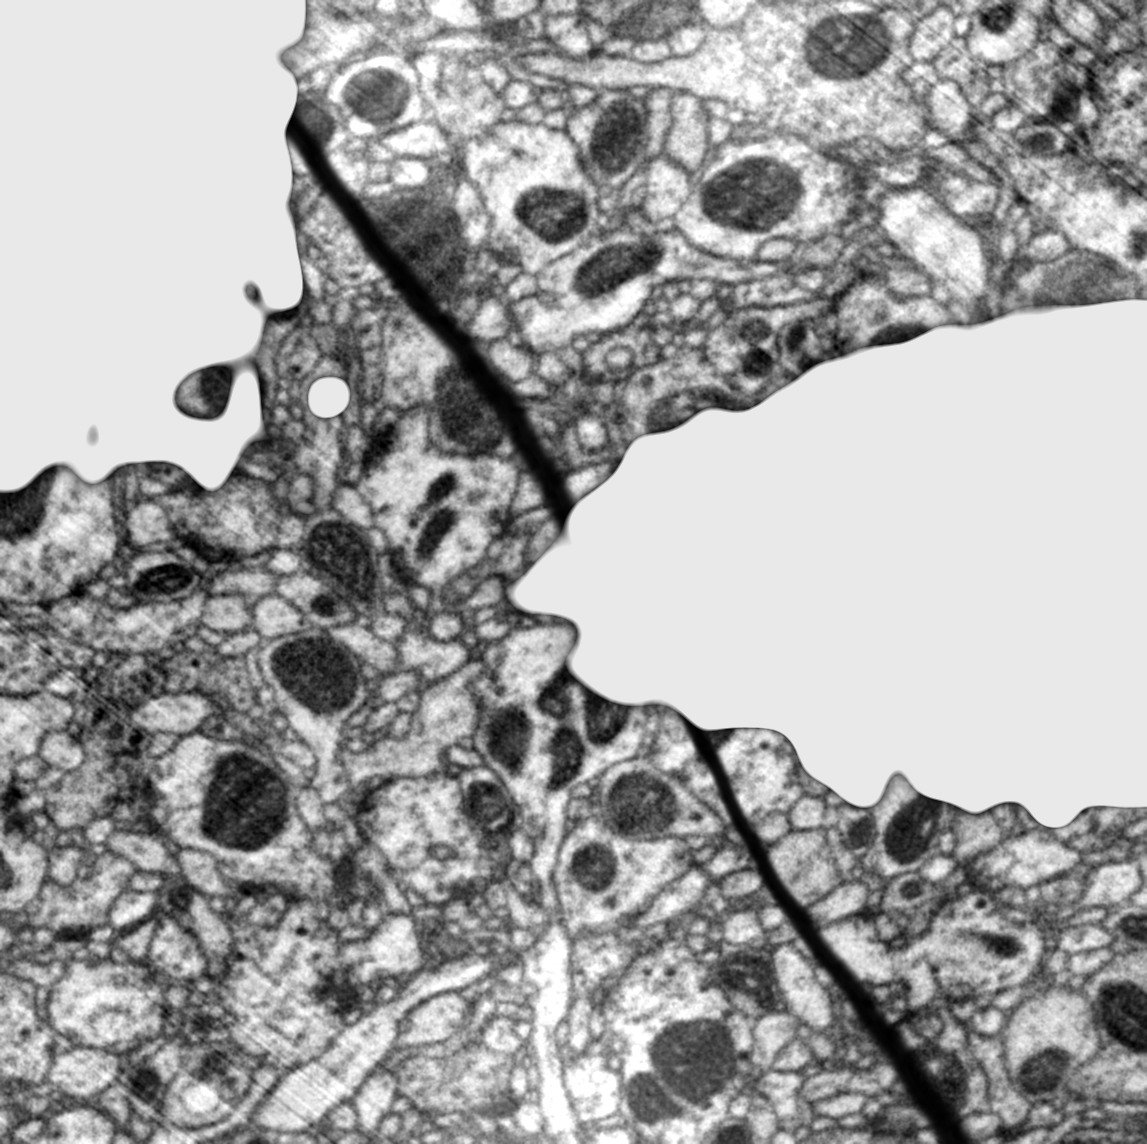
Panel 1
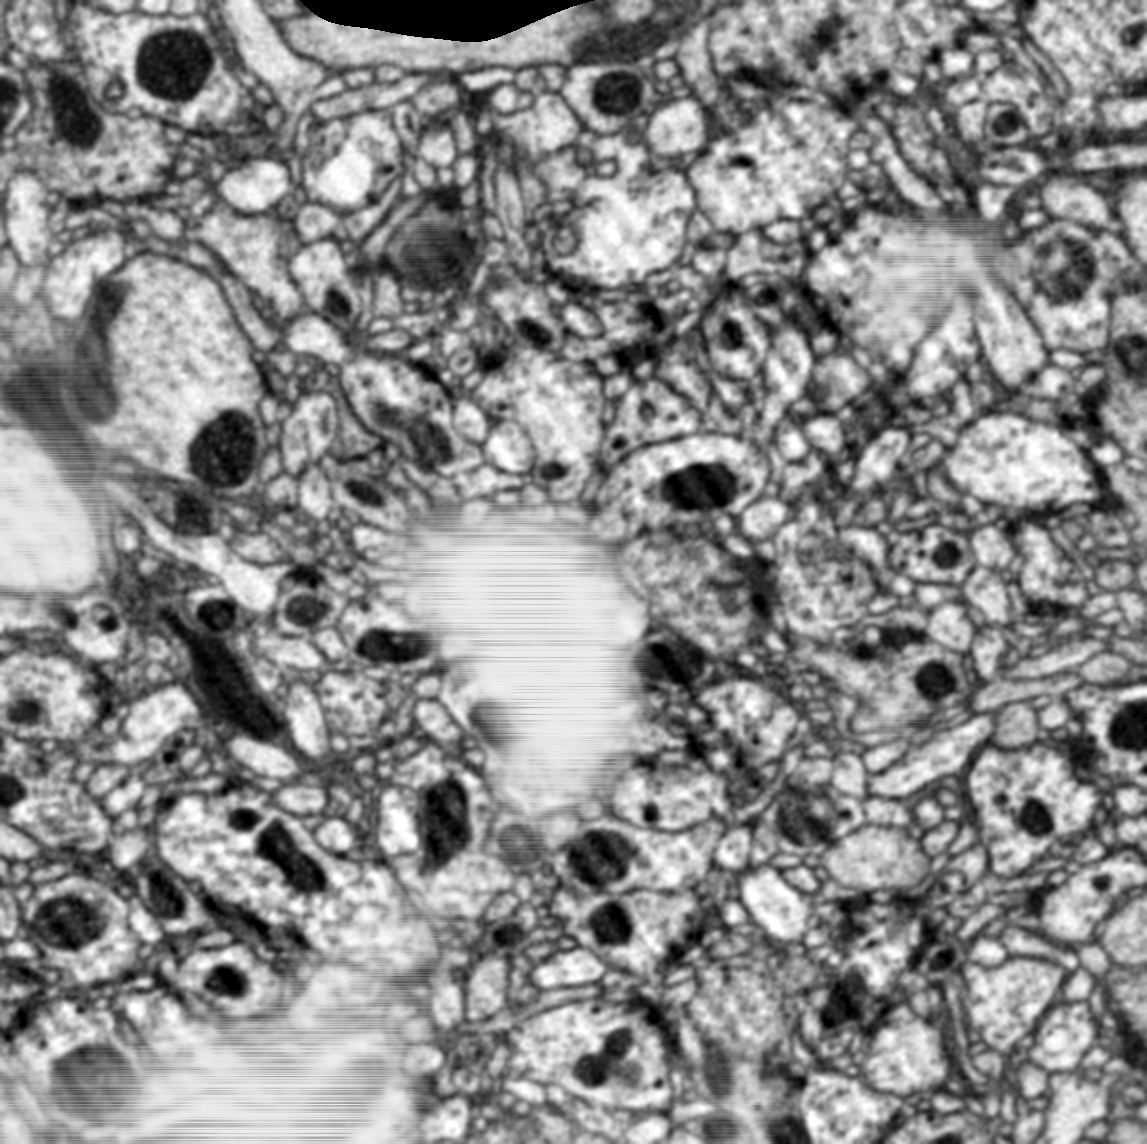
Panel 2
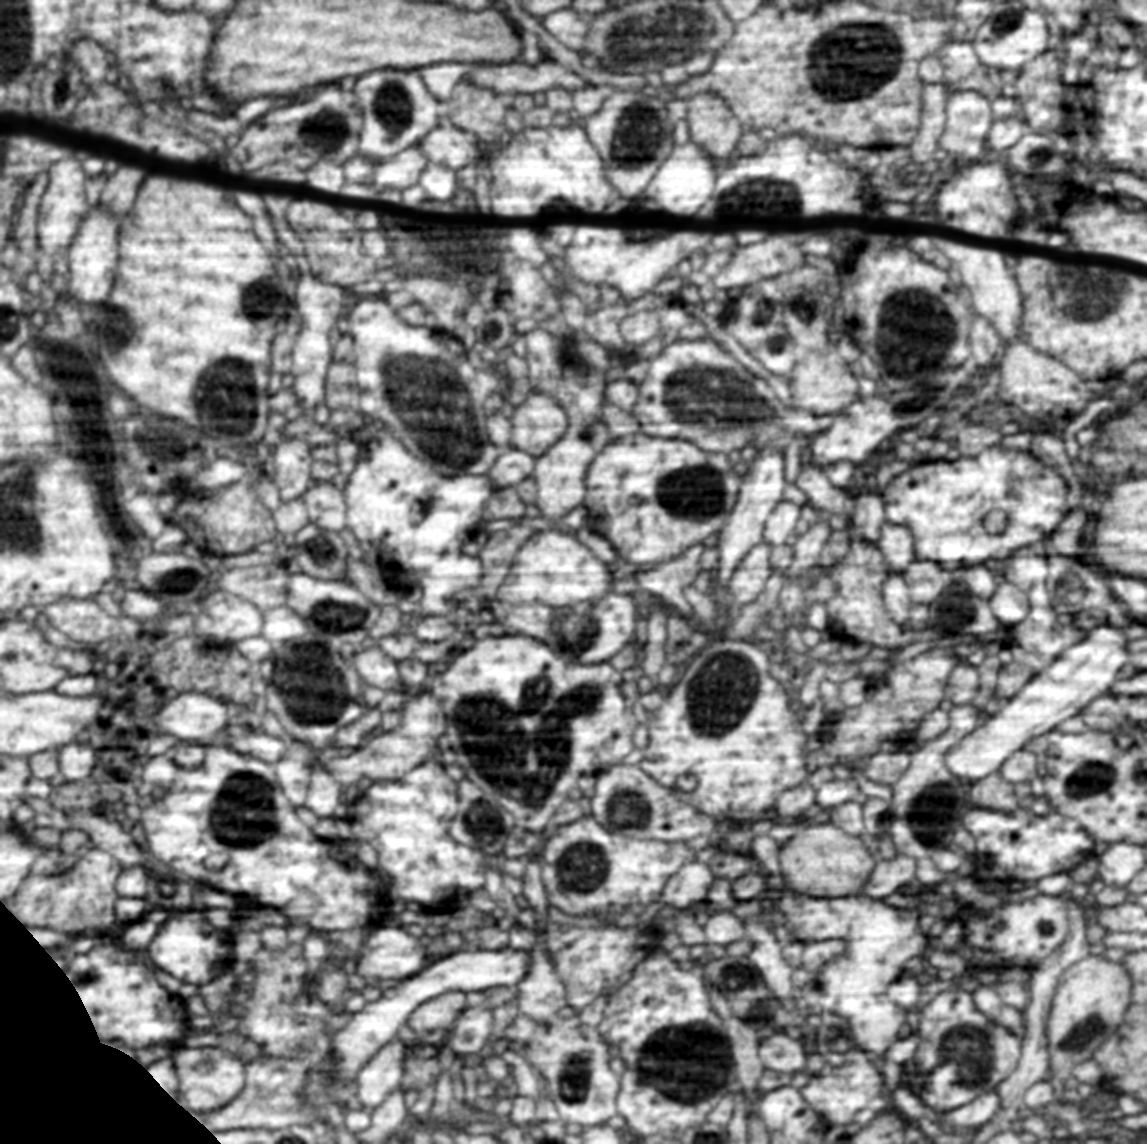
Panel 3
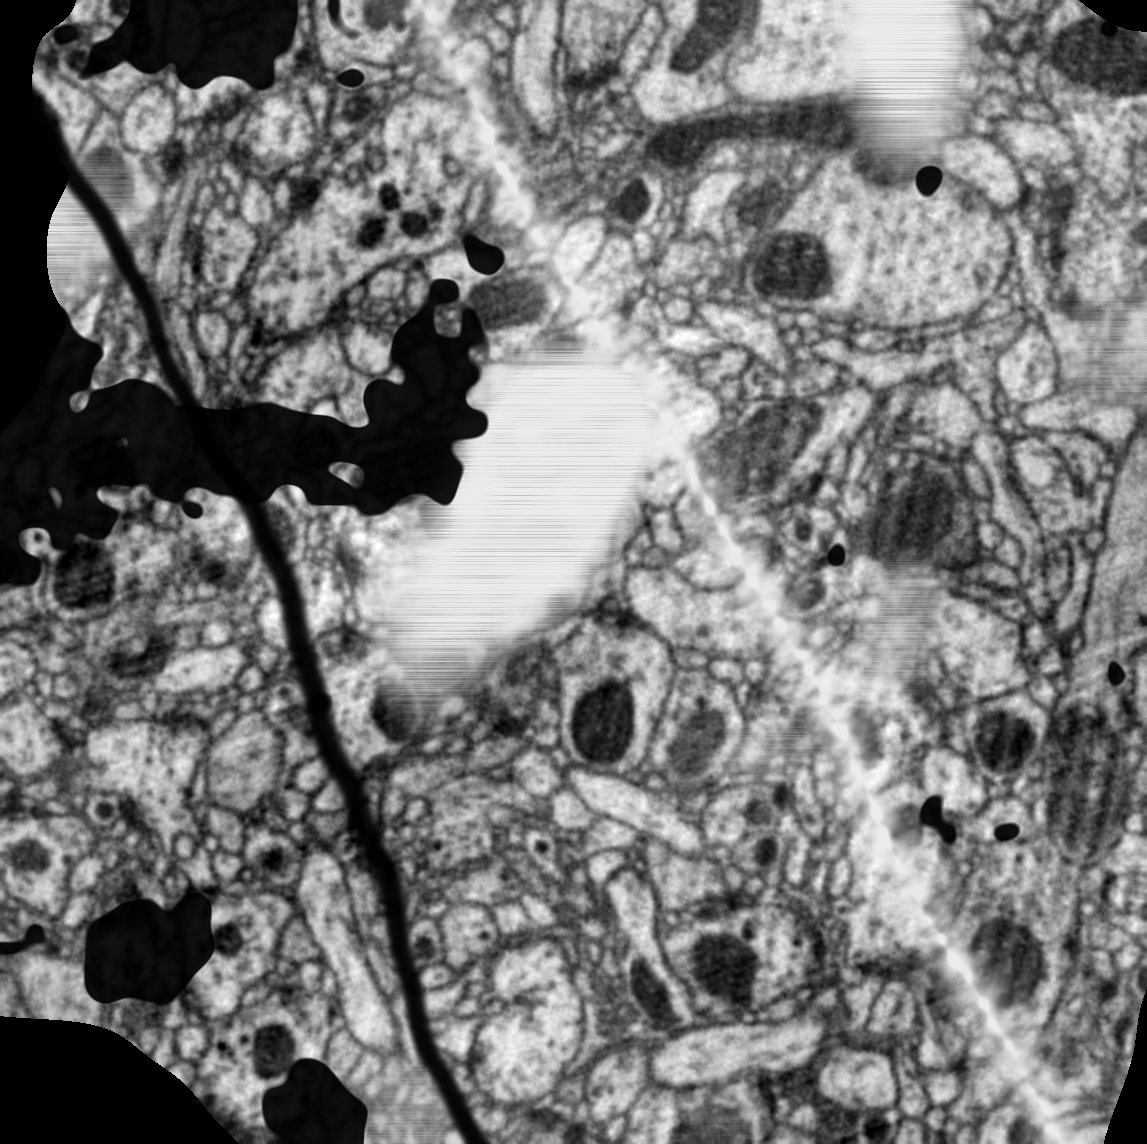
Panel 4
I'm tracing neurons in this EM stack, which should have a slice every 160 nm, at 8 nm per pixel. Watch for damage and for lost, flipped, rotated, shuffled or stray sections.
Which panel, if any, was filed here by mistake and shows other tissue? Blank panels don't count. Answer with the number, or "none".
none

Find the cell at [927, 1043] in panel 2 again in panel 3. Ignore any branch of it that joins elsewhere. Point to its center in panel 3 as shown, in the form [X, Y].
[837, 1097]

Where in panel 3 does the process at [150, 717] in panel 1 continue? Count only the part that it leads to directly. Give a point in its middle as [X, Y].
[192, 717]

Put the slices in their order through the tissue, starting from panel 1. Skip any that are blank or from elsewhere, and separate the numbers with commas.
1, 3, 4, 2

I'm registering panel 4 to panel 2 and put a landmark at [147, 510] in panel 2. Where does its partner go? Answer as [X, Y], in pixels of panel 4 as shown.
[752, 177]

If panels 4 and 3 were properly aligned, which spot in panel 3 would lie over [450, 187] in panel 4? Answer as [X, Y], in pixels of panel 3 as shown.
[213, 771]

